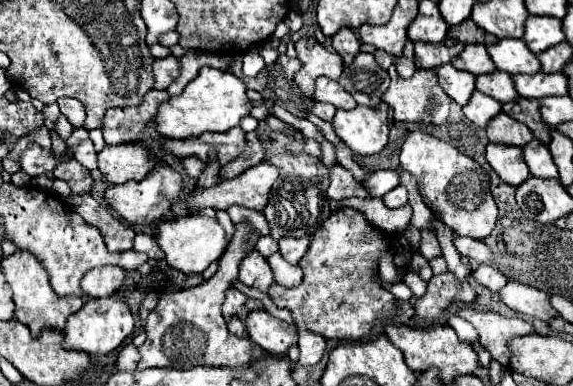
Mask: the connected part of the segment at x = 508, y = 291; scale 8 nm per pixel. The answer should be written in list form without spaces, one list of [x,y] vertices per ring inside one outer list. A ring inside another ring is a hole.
[[[507,282],[497,294],[501,302],[507,304],[515,312],[539,318],[543,322],[549,322],[557,316],[557,312],[549,304],[549,294],[533,286],[519,284],[519,282]]]

